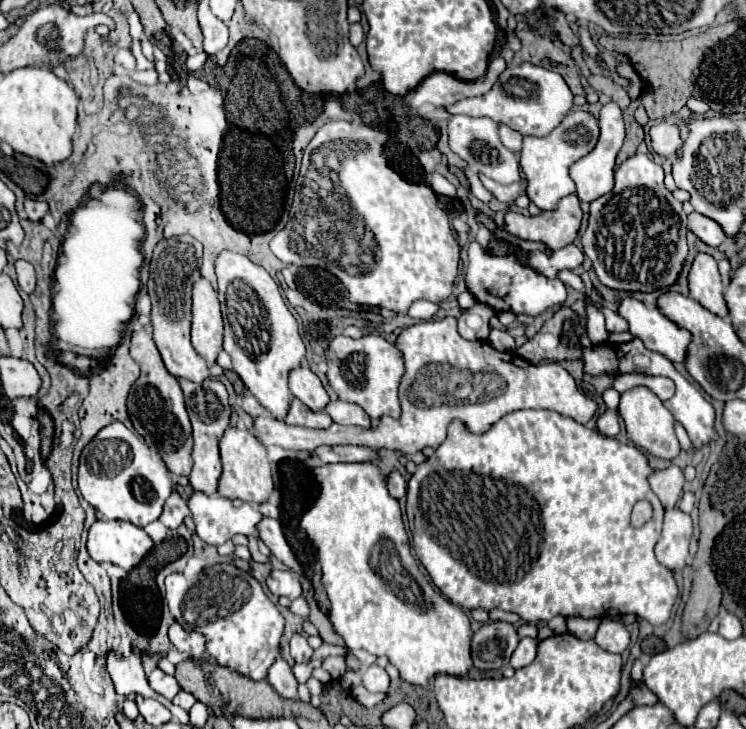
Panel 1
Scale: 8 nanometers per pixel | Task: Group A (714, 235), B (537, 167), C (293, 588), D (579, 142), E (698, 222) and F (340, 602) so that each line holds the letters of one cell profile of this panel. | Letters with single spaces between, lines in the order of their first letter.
A E
B D
C
F

